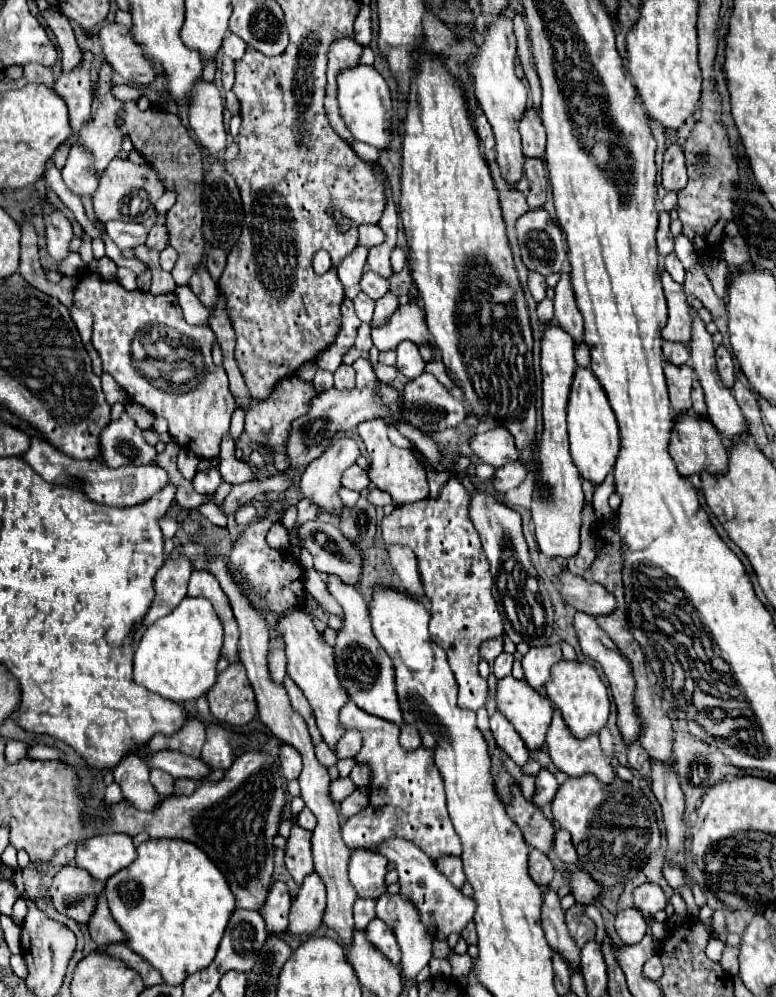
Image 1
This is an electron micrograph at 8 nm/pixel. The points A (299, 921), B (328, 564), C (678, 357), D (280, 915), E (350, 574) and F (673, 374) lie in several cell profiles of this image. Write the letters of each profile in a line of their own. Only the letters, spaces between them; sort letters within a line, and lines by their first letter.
A
B E
C
D
F

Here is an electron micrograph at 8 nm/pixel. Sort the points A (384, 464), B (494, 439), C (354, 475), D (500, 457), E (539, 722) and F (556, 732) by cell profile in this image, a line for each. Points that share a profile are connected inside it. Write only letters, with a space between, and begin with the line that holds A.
A
B D
C
E
F

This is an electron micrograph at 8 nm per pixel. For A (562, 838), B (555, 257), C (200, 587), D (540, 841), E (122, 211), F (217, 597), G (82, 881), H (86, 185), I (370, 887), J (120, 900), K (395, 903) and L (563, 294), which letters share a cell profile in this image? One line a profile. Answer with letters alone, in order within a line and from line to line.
A
B
C F
D
E
G
H
I
J
K
L

